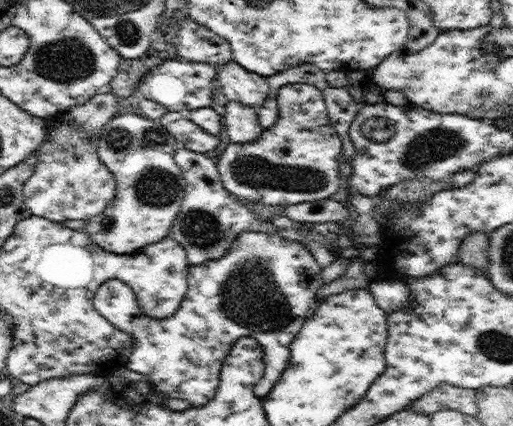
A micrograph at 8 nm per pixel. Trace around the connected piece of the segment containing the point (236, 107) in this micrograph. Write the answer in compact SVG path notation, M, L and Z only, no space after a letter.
M228 102L226 108L226 134L231 142L246 144L254 142L262 130L265 128L260 125L257 109L240 104L240 102Z

